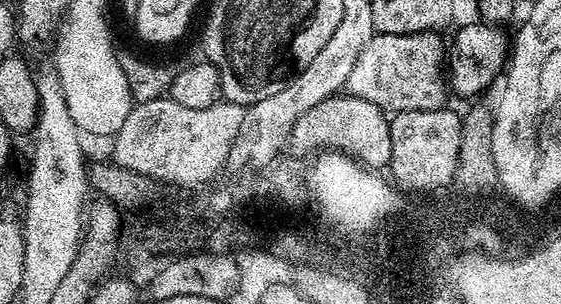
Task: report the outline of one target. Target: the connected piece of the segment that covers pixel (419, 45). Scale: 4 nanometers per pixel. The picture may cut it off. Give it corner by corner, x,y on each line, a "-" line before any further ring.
438,31
375,35
356,59
346,81
345,92
349,96
376,103
376,107
391,114
443,108
448,98
448,77
444,72
448,45
445,40
442,42
442,36

